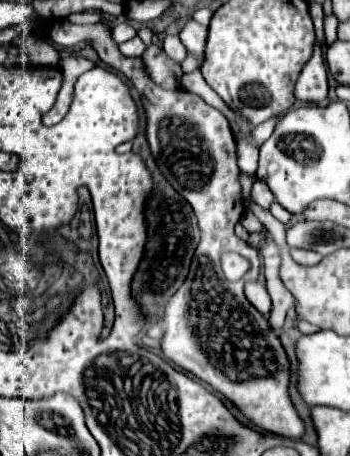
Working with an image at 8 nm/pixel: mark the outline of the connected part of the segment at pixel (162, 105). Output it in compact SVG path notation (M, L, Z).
M58 20L50 30L50 38L60 46L68 46L66 38L86 38L102 62L124 72L126 78L132 80L144 98L152 156L174 190L190 202L198 218L202 240L192 258L190 274L174 298L168 300L164 310L164 356L232 400L232 404L258 430L286 438L300 438L304 434L304 424L288 398L290 364L286 352L274 330L268 326L266 316L258 314L258 310L246 300L244 282L228 282L220 270L220 252L224 250L238 252L252 262L246 280L254 280L260 274L262 264L258 250L234 234L236 222L244 216L244 200L240 196L238 180L238 148L228 120L198 94L166 90L152 82L140 56L130 58L118 50L106 22L80 26L68 20Z

